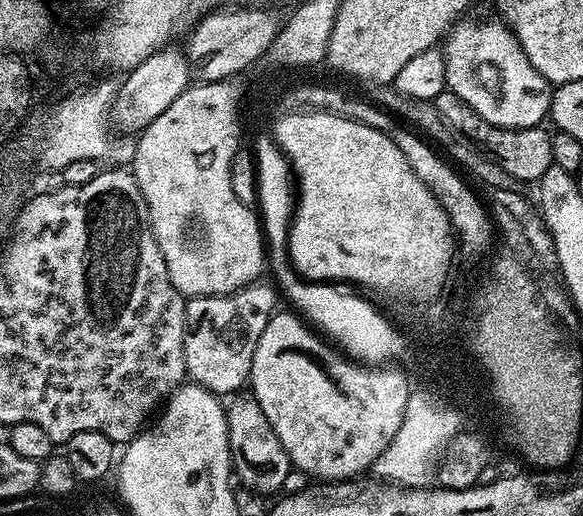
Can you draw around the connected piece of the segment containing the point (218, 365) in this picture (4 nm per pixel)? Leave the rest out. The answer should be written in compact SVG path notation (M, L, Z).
M255 280L249 286L235 290L233 294L209 294L203 298L190 298L187 301L184 360L191 383L203 386L205 390L210 390L219 396L237 395L241 391L238 389L249 383L252 356L256 352L256 344L260 344L260 332L264 332L268 320L276 312L274 294L276 295L276 290L273 285L265 286L262 280Z

